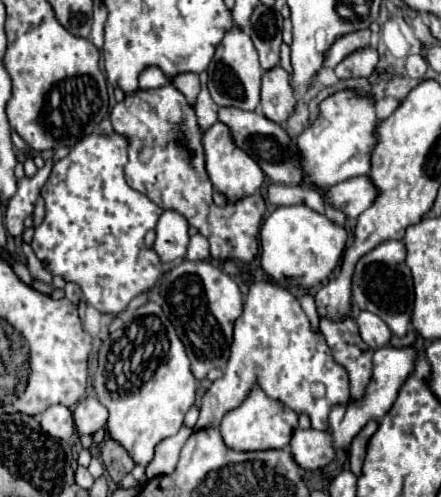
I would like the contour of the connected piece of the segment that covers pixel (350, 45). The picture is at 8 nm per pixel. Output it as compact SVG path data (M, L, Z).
M363 29L363 31L357 31L357 33L347 33L347 35L337 37L335 43L327 49L323 65L325 67L335 67L349 53L353 53L353 51L357 51L361 47L367 47L369 45L369 37L371 37L371 31L369 29Z

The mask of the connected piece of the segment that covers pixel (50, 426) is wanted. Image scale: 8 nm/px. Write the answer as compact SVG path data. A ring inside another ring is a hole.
M51 405L41 415L41 429L55 439L69 439L73 435L73 415L65 405Z

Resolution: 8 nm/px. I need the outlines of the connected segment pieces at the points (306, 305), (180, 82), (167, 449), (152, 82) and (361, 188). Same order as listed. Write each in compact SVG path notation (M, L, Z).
M303 295L299 301L301 301L301 307L303 307L305 315L309 317L309 321L311 321L311 325L313 325L313 331L319 333L319 315L317 315L317 309L315 309L315 301L313 301L313 297L311 297L311 295Z
M179 73L175 79L173 79L173 85L185 95L187 103L193 107L195 105L195 99L199 95L199 75L197 73Z
M183 427L177 435L173 437L167 437L165 441L161 441L155 449L155 457L153 461L149 463L147 467L147 479L153 479L153 477L159 477L159 475L171 475L177 467L177 461L179 461L179 453L181 453L181 447L185 445L185 441L189 439L193 431L189 427Z
M147 67L139 75L139 89L157 89L167 83L169 83L167 77L157 67Z
M353 177L325 191L327 203L353 219L357 219L373 203L373 197L377 197L377 189L373 189L369 177Z

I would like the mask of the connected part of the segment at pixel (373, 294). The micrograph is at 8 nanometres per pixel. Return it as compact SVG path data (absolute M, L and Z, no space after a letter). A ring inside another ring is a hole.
M385 241L377 245L373 251L369 251L365 257L359 259L355 273L353 273L353 301L361 311L371 311L377 317L381 317L387 327L393 331L393 335L403 337L407 333L407 319L411 323L411 313L413 313L413 279L409 267L403 267L405 263L405 247L401 241Z

